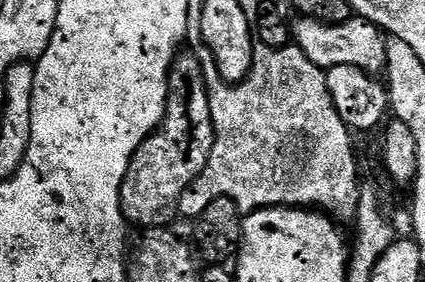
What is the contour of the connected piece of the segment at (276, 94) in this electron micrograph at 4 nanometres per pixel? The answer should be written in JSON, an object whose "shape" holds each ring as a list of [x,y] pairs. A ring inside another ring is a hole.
{"shape":[[[285,44],[279,49],[273,50],[268,49],[267,46],[259,45],[252,57],[252,70],[243,82],[235,84],[227,82],[214,83],[216,70],[209,74],[208,80],[210,83],[208,88],[210,116],[214,124],[214,148],[210,152],[210,160],[206,164],[206,168],[191,182],[182,196],[180,214],[183,217],[186,216],[189,220],[195,220],[199,218],[202,212],[206,212],[206,208],[215,198],[228,198],[241,212],[265,210],[271,206],[290,206],[293,208],[315,208],[317,211],[323,212],[336,220],[341,220],[340,218],[355,219],[356,209],[360,203],[362,183],[356,179],[356,154],[352,151],[354,134],[344,123],[342,116],[338,116],[338,112],[334,108],[332,97],[328,91],[328,75],[325,71],[314,65],[310,60],[306,60],[306,56],[295,44]]]}

